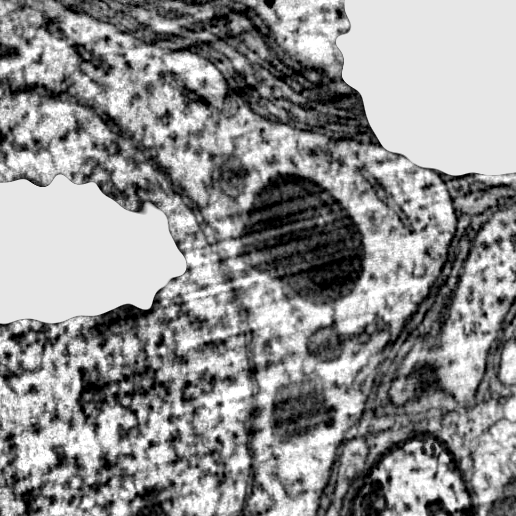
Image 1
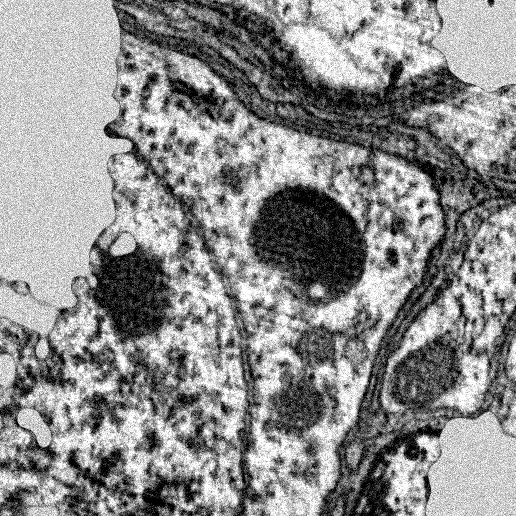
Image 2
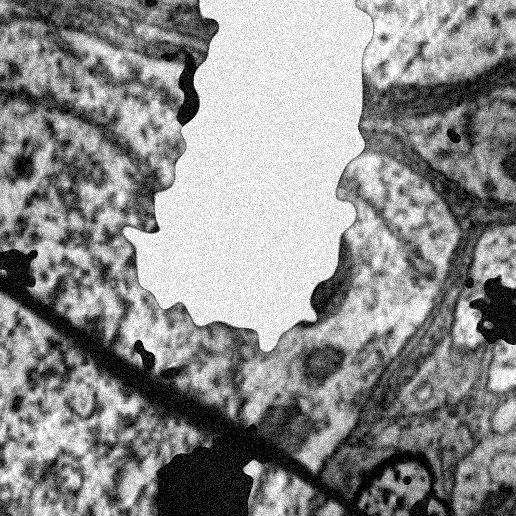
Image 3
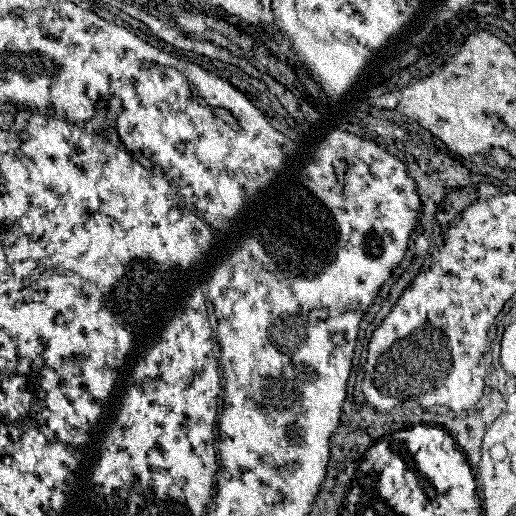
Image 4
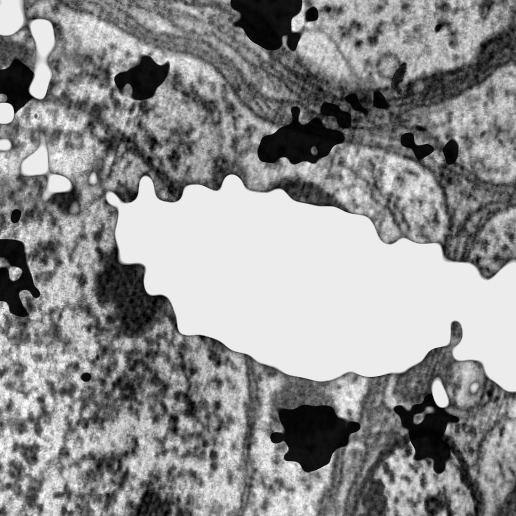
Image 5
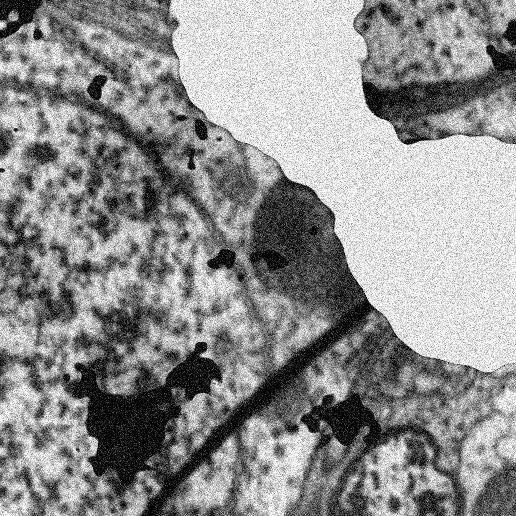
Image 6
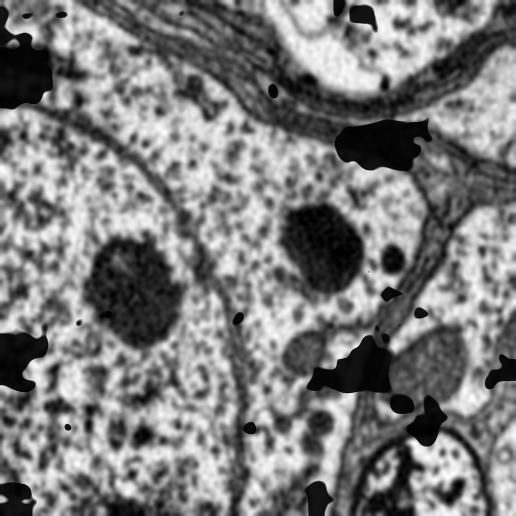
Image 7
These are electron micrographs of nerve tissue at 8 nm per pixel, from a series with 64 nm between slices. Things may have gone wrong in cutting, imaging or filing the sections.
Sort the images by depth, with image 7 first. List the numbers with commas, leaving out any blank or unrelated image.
7, 4, 2, 5, 1, 6, 3

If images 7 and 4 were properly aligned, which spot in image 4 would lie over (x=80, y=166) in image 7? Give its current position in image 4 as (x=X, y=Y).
(x=104, y=183)

